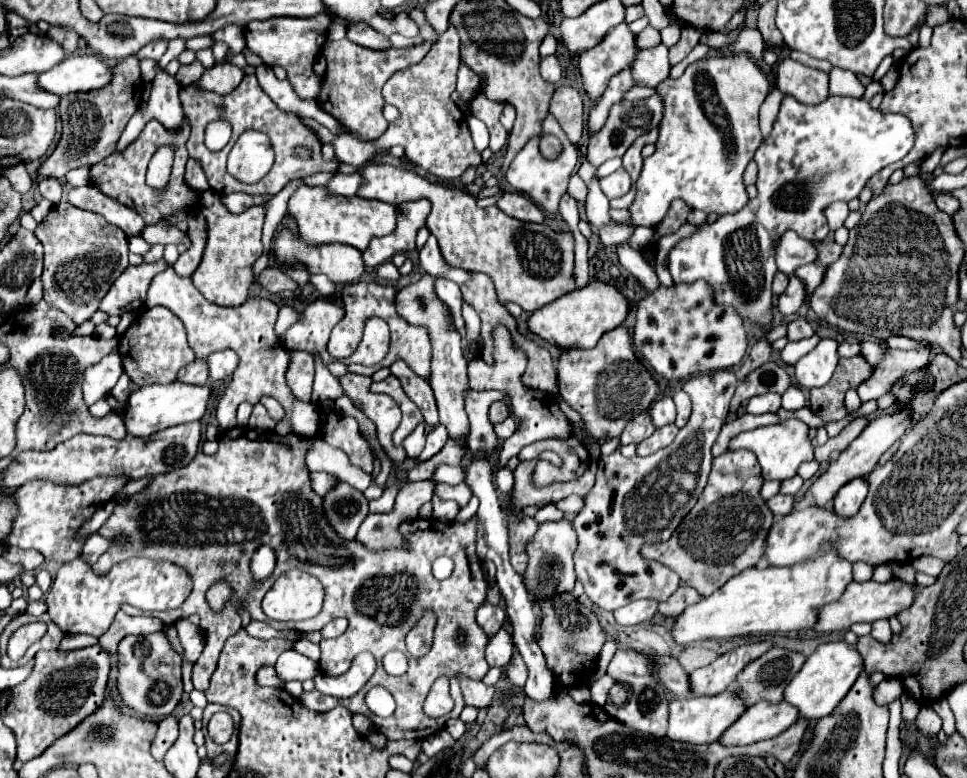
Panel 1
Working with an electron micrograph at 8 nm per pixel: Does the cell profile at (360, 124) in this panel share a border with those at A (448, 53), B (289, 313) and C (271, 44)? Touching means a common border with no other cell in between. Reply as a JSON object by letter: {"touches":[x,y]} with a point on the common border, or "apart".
{"A":{"touches":[402,69]},"B":"apart","C":{"touches":[320,89]}}

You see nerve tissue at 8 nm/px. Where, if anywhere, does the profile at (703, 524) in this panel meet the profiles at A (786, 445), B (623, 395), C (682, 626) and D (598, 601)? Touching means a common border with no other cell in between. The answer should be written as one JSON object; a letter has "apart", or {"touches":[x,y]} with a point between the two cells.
{"A":{"touches":[756,459]},"B":"apart","C":{"touches":[729,579]},"D":{"touches":[674,531]}}

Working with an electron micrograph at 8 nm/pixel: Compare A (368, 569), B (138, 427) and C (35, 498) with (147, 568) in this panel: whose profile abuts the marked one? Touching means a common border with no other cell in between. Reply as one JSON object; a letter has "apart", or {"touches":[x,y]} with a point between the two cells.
{"A":{"touches":[159,560]},"B":"apart","C":{"touches":[71,559]}}

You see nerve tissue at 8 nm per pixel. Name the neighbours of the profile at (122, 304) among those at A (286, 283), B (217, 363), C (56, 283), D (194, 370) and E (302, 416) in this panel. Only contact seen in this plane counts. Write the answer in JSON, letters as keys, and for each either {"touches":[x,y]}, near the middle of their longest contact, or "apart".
{"A":"apart","B":"apart","C":{"touches":[110,286]},"D":"apart","E":{"touches":[148,286]}}

